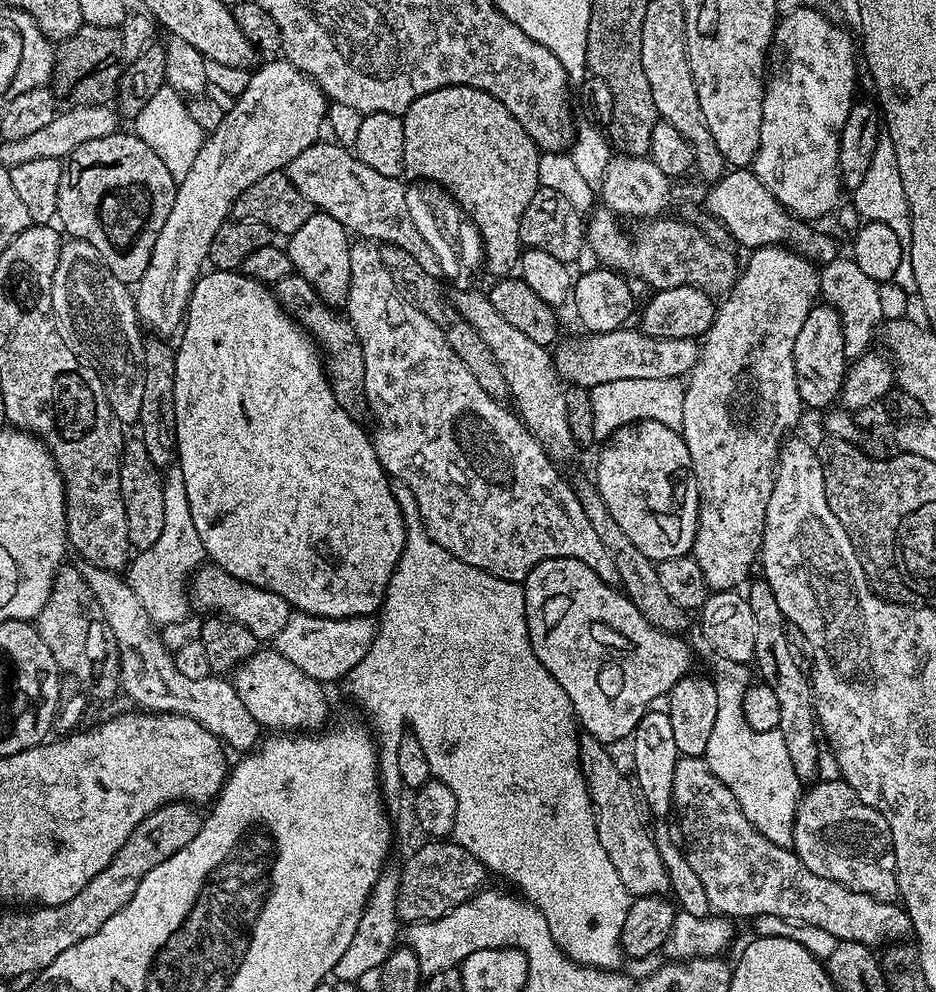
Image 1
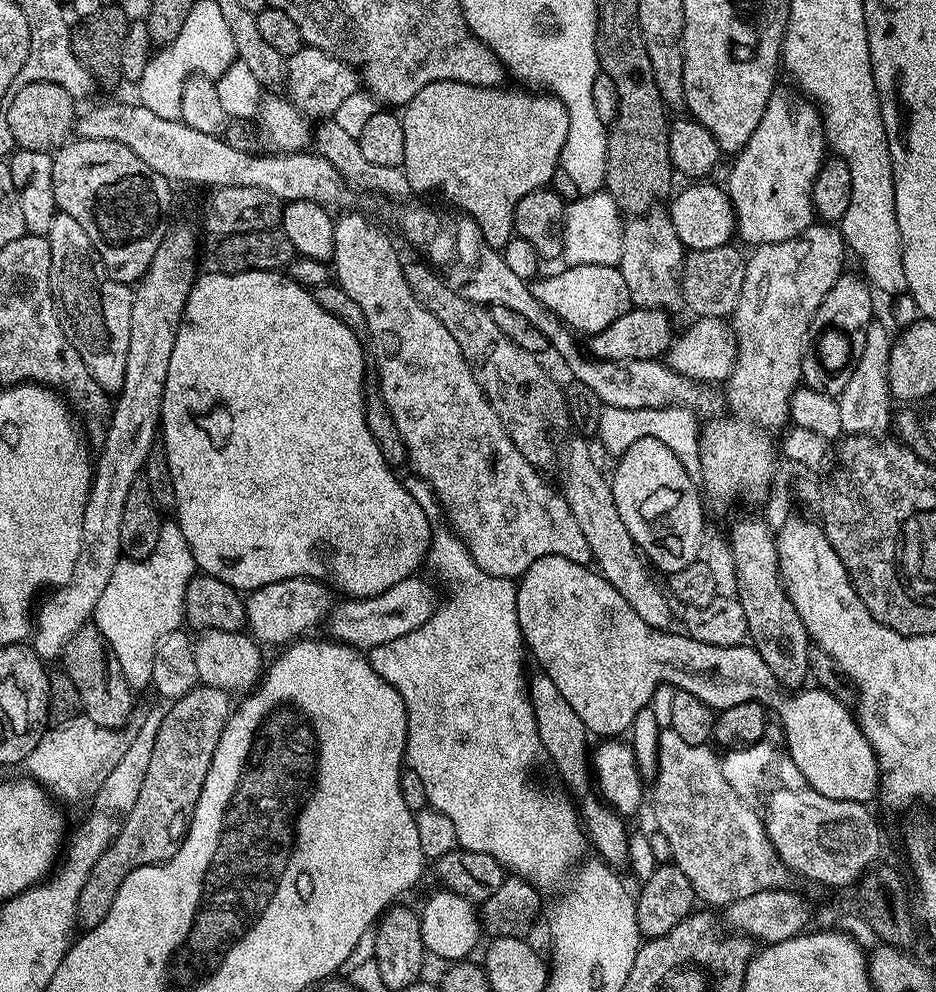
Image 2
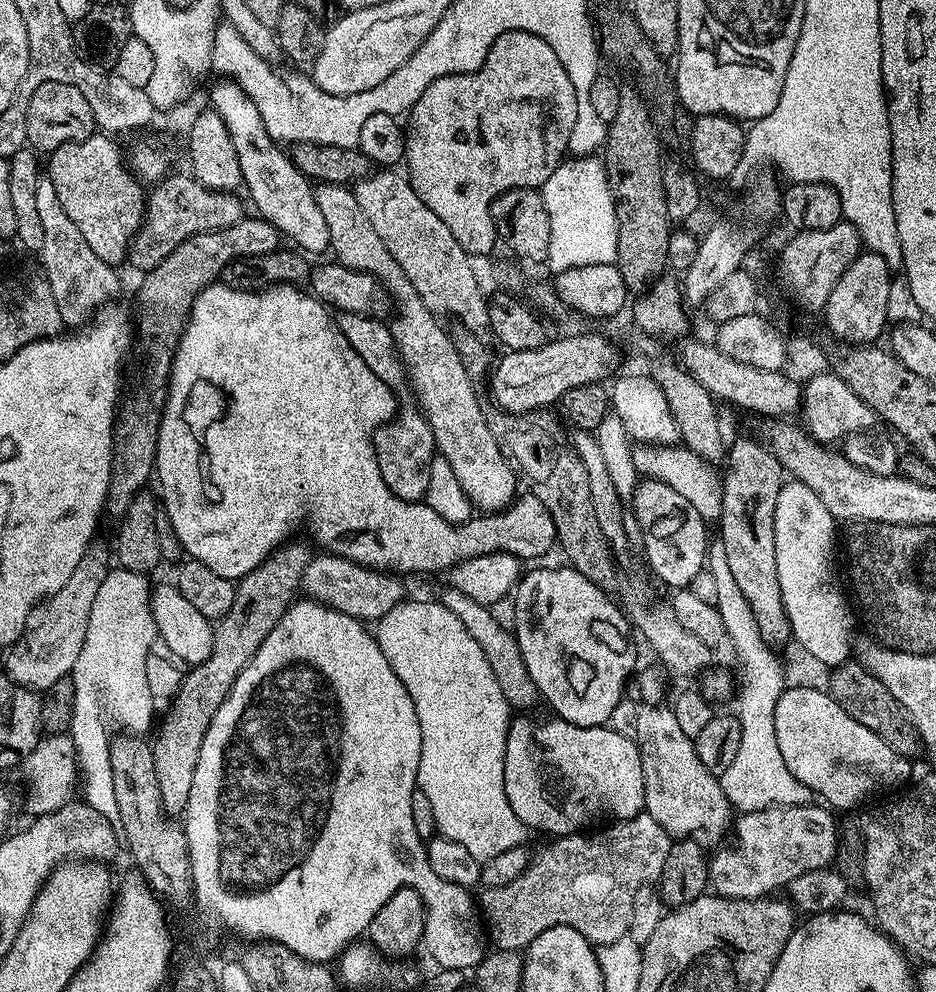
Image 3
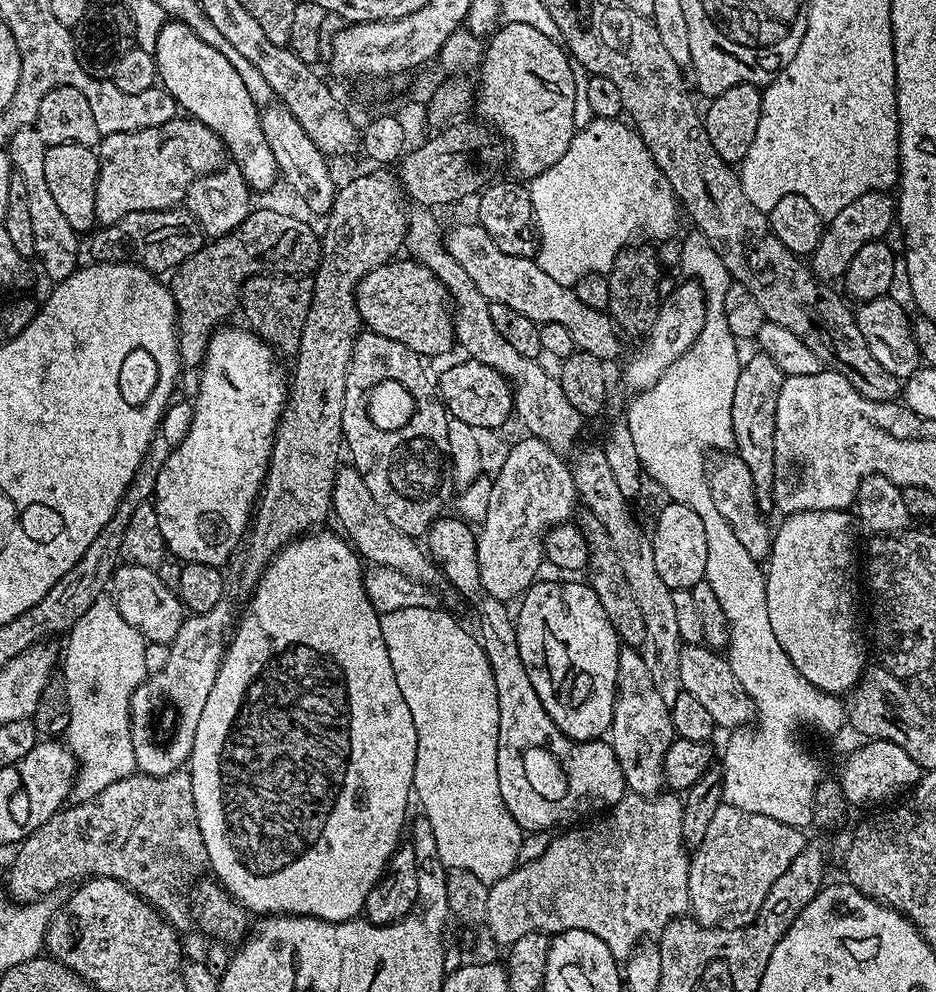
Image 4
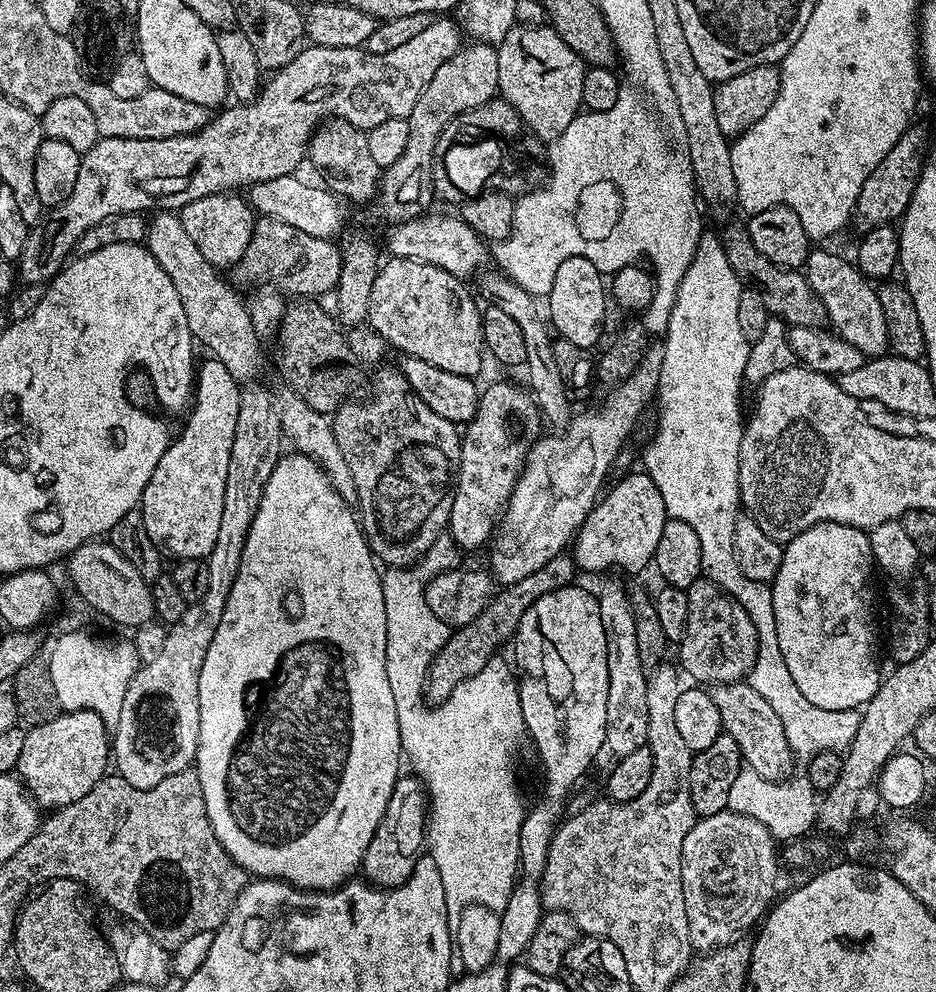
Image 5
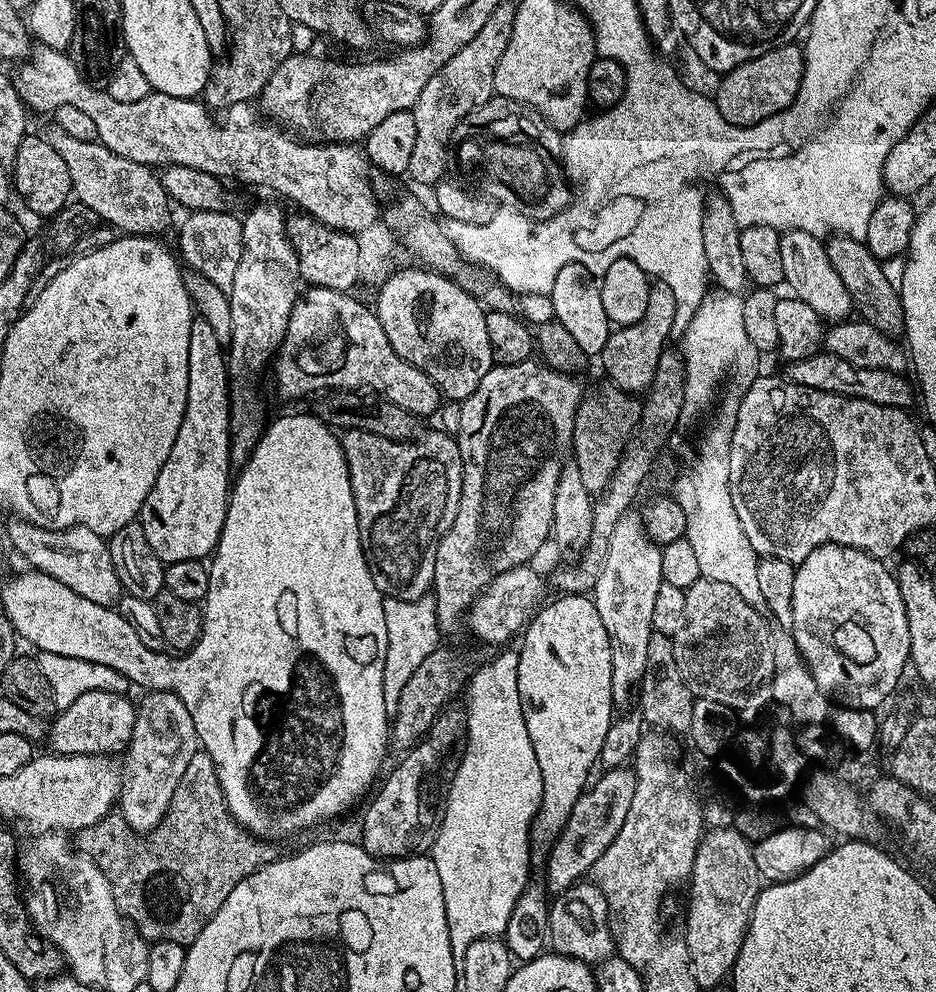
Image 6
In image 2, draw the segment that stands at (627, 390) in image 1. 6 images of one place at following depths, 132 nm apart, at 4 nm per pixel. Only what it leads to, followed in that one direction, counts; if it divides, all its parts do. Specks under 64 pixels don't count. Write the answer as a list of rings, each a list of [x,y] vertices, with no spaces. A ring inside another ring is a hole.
[[[601,407],[598,418],[598,430],[595,439],[612,455],[618,458],[634,446],[642,438],[654,438],[670,450],[674,450],[674,458],[682,462],[682,466],[693,474],[700,471],[700,430],[701,425],[695,413],[688,408],[639,408],[638,410],[626,410],[625,408]]]

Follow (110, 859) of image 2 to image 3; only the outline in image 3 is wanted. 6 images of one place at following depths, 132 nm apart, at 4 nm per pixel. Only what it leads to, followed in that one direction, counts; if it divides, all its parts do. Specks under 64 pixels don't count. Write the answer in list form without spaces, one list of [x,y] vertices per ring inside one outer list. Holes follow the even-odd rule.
[[[292,543],[281,544],[256,569],[238,581],[234,606],[230,606],[227,614],[215,625],[212,649],[206,662],[185,671],[182,686],[170,701],[172,709],[161,722],[156,740],[151,741],[154,774],[158,774],[162,806],[169,817],[179,817],[188,805],[190,786],[194,786],[194,770],[198,766],[198,754],[202,750],[202,738],[206,738],[206,730],[218,706],[226,702],[238,674],[242,674],[250,658],[254,658],[258,646],[266,640],[266,634],[274,630],[274,626],[297,595],[302,570],[306,570],[314,552],[304,544]]]

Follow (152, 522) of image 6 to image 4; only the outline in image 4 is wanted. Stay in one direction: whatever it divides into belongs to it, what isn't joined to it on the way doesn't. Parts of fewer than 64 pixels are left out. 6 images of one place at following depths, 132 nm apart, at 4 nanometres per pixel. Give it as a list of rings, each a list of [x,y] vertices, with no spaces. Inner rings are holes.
[[[221,326],[208,339],[208,347],[202,352],[204,365],[200,368],[200,389],[196,392],[196,409],[192,412],[188,433],[181,438],[177,448],[175,445],[169,451],[156,483],[154,503],[164,547],[177,560],[189,564],[220,568],[239,544],[241,547],[250,528],[250,517],[260,489],[264,486],[276,427],[284,414],[286,372],[276,361],[277,353],[255,332],[241,328]]]

